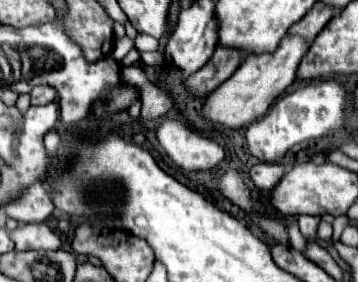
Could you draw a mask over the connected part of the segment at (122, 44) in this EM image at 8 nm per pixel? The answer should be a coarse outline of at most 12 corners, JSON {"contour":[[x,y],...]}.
{"contour":[[125,35],[116,40],[111,57],[120,61],[134,48],[134,42]]}

